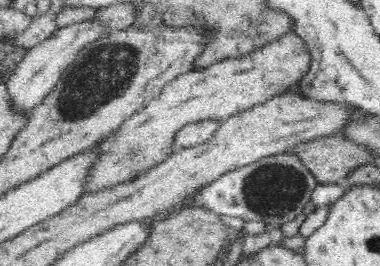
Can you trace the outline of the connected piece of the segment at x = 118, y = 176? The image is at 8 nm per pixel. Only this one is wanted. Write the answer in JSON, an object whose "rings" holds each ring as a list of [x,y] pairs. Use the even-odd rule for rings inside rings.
{"rings":[[[290,33],[248,56],[224,59],[196,72],[188,70],[164,83],[161,91],[145,108],[86,150],[87,154],[91,154],[91,161],[81,178],[84,193],[96,193],[136,180],[175,151],[176,136],[184,126],[206,119],[229,119],[269,100],[284,87],[302,78],[311,60],[303,46],[304,41],[298,33]]]}

